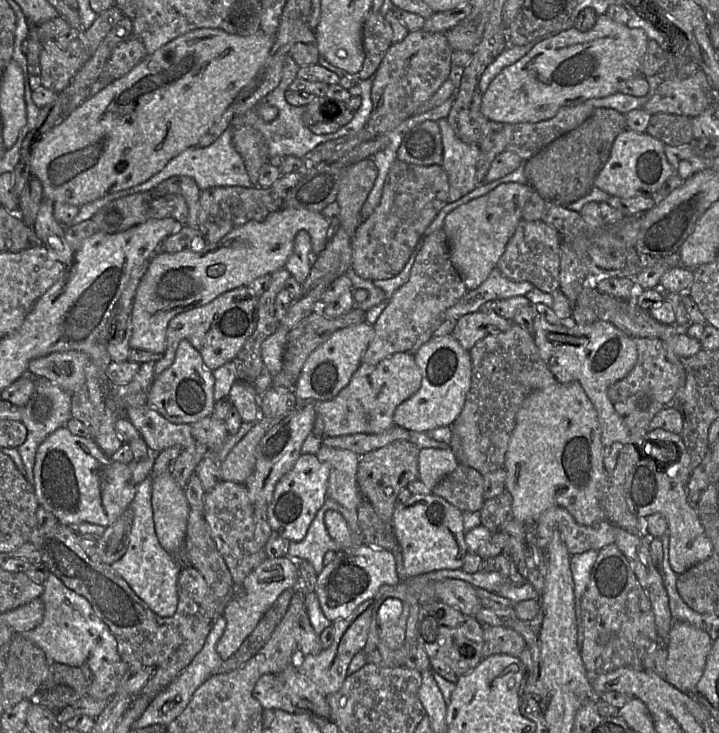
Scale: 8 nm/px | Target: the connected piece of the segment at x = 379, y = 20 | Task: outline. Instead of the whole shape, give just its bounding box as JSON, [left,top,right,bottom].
[358,11,392,80]

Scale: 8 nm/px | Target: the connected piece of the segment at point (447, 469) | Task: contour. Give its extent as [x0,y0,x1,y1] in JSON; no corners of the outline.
[418,448,459,489]

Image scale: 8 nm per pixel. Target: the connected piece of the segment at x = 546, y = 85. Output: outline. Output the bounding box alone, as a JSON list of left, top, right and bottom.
[480,14,649,124]

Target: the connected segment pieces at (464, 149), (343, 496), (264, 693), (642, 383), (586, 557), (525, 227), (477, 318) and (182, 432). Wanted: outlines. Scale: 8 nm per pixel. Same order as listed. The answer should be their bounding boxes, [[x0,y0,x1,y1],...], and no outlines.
[[437,118,480,203],[315,444,363,510],[253,674,309,714],[607,337,685,405],[570,550,597,649],[496,219,560,293],[451,311,513,351],[125,404,197,454]]

